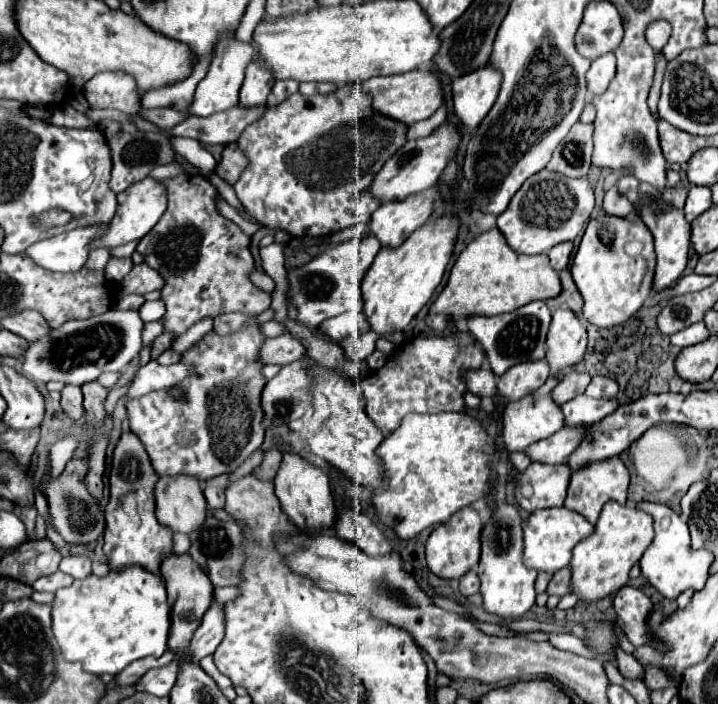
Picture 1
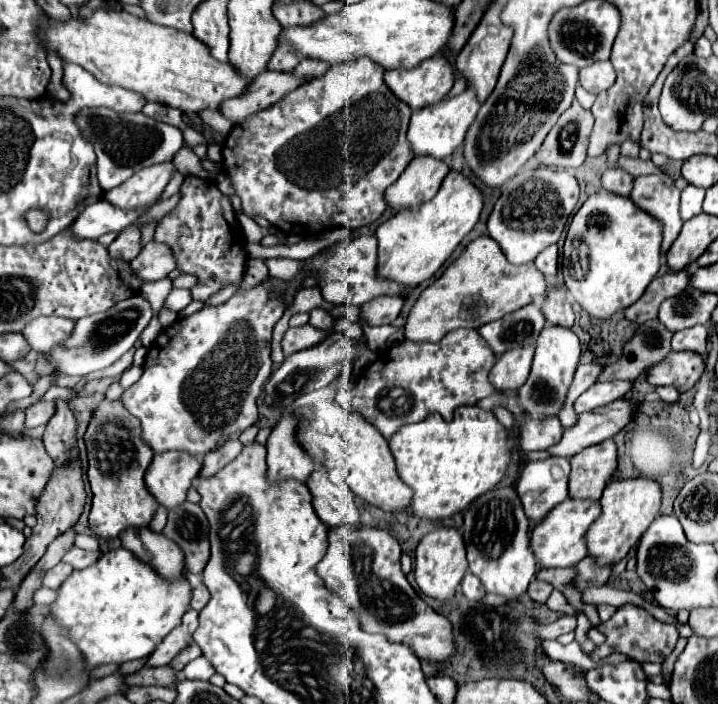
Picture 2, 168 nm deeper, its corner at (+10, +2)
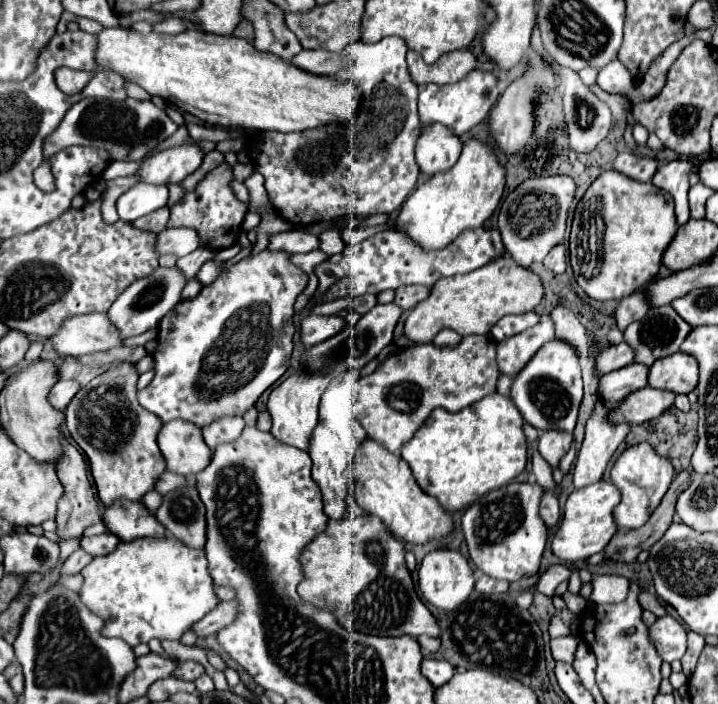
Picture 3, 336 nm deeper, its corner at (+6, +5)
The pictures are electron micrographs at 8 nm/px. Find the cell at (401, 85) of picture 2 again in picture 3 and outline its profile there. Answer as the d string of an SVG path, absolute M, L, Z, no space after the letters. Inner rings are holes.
M409 50L407 64L413 80L419 86L427 82L451 84L461 80L465 74L469 74L469 70L477 66L477 58L473 56L471 50L453 50L449 54L443 54L435 64L425 64L421 54L413 54L413 50Z

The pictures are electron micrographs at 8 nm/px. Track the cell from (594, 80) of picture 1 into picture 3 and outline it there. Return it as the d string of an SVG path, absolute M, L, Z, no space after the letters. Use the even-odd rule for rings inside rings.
M613 60L609 66L599 70L597 84L609 94L627 94L627 90L633 86L633 78L629 78L629 70L625 70L619 60Z

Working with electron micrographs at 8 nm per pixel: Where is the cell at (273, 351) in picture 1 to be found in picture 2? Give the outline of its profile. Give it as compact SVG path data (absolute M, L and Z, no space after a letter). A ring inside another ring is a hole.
M309 323L307 325L301 325L301 327L293 327L293 329L287 329L285 335L283 335L283 341L281 341L281 349L285 355L291 355L295 351L303 351L303 349L309 349L313 345L317 345L319 341L323 341L327 335L315 327L311 327Z

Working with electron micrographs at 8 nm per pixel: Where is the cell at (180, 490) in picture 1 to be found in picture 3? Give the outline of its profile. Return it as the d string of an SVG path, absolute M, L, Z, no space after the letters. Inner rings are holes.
M165 422L157 436L159 448L165 454L167 470L181 476L195 476L211 460L211 450L205 446L199 426L193 422Z

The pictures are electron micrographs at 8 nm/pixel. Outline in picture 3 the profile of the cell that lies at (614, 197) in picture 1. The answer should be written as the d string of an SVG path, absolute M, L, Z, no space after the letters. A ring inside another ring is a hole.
M621 152L615 158L613 168L627 174L629 178L635 178L639 182L649 182L653 178L653 174L657 172L659 160L651 158L651 156L641 156L635 152Z

